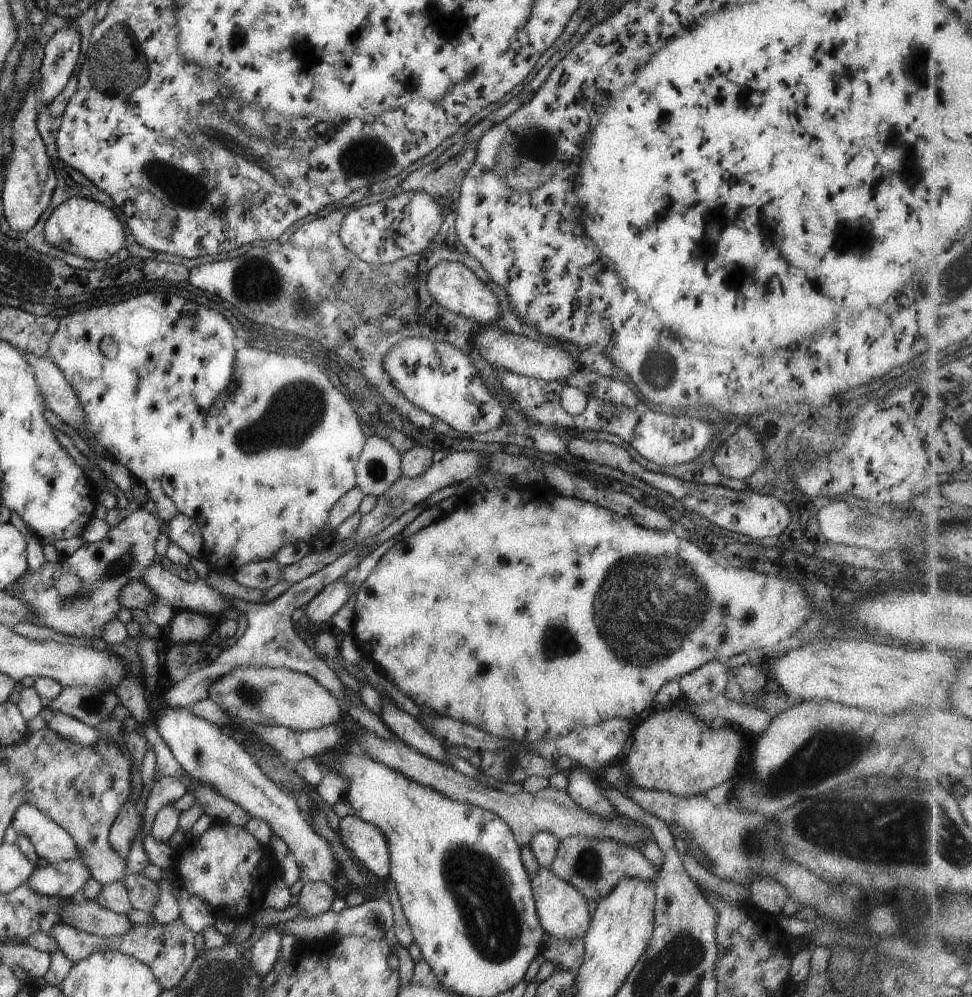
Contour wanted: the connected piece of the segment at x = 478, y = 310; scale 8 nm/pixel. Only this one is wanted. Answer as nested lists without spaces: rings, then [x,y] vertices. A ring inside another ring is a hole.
[[[439,262],[435,264],[425,277],[427,292],[433,299],[432,302],[441,306],[446,311],[465,316],[476,321],[479,325],[491,324],[499,312],[497,299],[489,288],[483,284],[464,264],[460,262]]]

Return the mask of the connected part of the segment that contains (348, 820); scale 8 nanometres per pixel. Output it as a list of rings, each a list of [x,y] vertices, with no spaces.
[[[345,816],[339,820],[339,838],[353,852],[353,856],[364,863],[364,866],[371,874],[379,876],[380,880],[387,879],[389,868],[391,868],[389,850],[387,850],[389,840],[385,838],[385,834],[377,826],[363,822],[363,820],[359,820],[355,816]]]

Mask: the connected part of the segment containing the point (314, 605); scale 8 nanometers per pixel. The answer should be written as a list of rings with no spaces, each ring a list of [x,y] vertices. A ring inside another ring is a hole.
[[[343,579],[335,580],[307,602],[303,607],[303,616],[316,626],[321,622],[327,622],[345,604],[347,598],[349,598],[349,592],[345,582]]]

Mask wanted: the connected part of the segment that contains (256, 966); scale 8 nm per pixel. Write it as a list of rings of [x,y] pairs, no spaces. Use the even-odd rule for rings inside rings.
[[[269,926],[267,930],[261,932],[261,936],[251,946],[248,965],[259,978],[267,976],[273,965],[276,964],[280,956],[281,938],[277,928]]]

